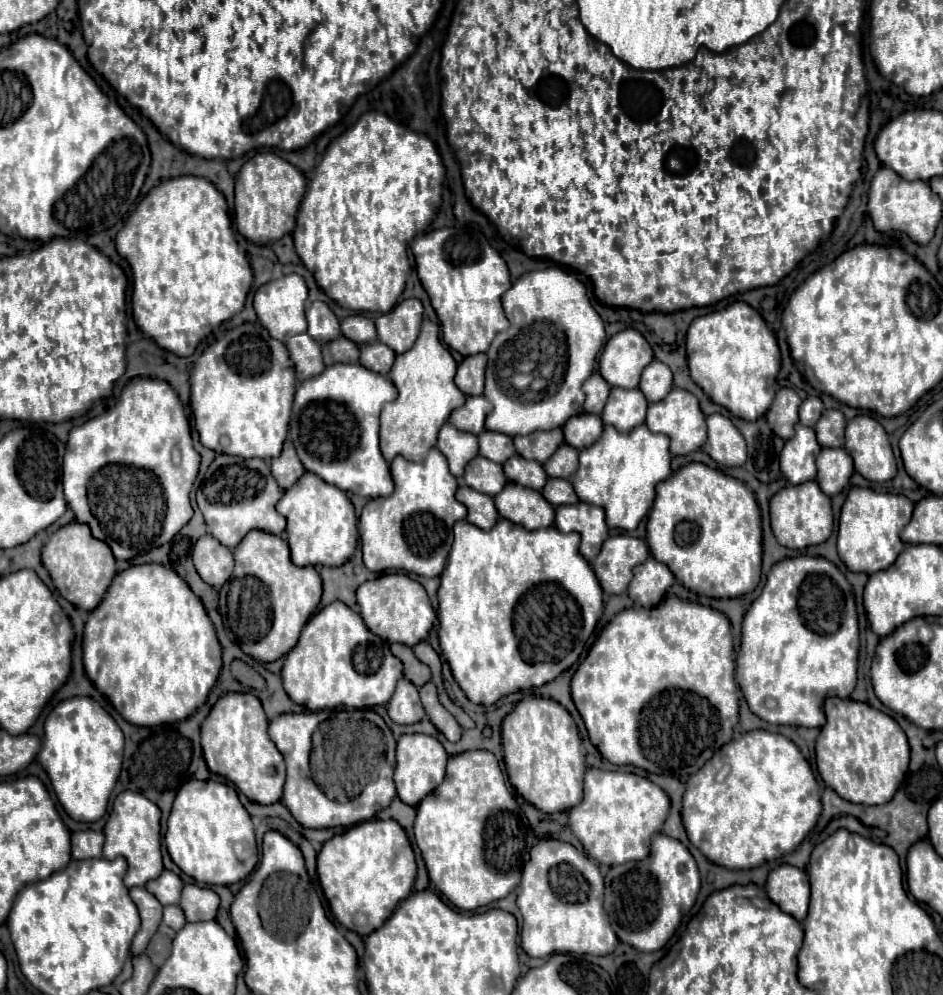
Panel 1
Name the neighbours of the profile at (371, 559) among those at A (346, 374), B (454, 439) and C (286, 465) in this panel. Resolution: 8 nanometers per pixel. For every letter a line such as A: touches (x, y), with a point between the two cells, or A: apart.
A: touches (388, 494)
B: touches (447, 462)
C: apart

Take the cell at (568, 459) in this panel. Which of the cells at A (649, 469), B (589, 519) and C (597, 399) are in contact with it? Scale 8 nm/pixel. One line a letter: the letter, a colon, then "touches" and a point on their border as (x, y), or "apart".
A: touches (577, 465)
B: apart
C: apart

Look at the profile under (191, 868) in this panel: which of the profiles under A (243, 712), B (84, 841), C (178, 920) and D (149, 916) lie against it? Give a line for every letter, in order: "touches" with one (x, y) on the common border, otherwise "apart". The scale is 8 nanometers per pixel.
A: touches (231, 784)
B: apart
C: apart
D: apart

